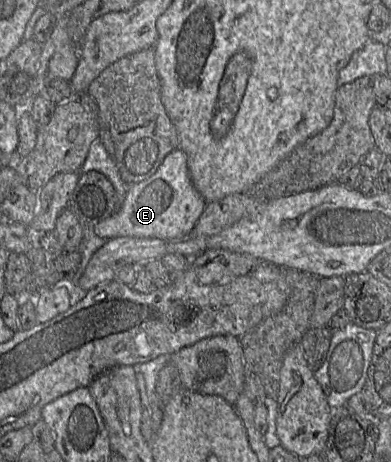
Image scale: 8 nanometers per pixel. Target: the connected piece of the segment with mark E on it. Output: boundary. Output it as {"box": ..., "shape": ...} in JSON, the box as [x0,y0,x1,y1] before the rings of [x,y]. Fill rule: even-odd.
{"box":[91,147,206,240],"shape":[[[179,147],[165,157],[151,177],[129,185],[122,207],[91,230],[105,239],[129,236],[181,240],[192,232],[206,204],[192,183],[186,154]]]}

